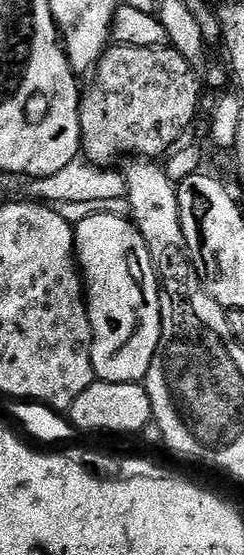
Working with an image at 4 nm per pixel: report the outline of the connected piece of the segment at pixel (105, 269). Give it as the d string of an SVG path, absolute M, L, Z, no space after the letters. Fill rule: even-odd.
M93 211L90 217L85 217L81 222L76 222L75 228L73 230L73 248L75 250L75 256L77 258L77 263L81 271L81 276L83 278L83 288L85 291L85 300L89 307L89 322L91 323L91 331L93 332L93 342L91 343L91 363L93 364L93 376L98 381L110 381L111 383L131 383L132 381L141 383L144 382L147 371L151 367L151 363L155 359L157 354L157 348L159 347L159 339L161 338L161 287L157 279L157 268L151 263L151 255L147 251L147 243L143 243L143 235L137 230L137 226L133 224L132 220L128 216L116 217L113 213L97 213L101 211Z

